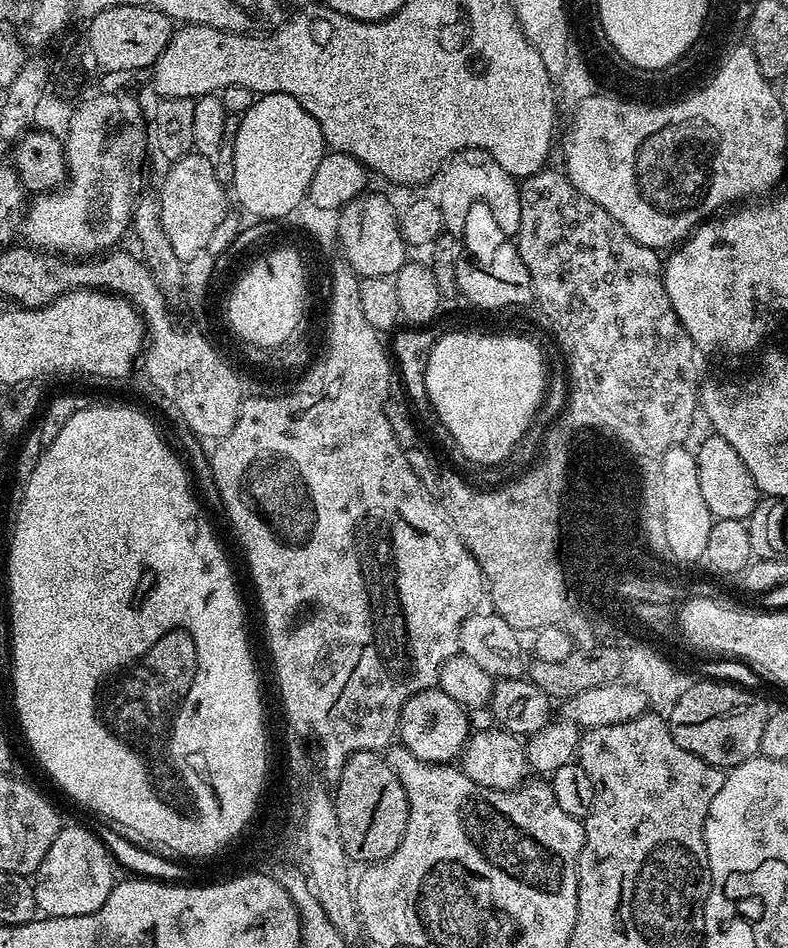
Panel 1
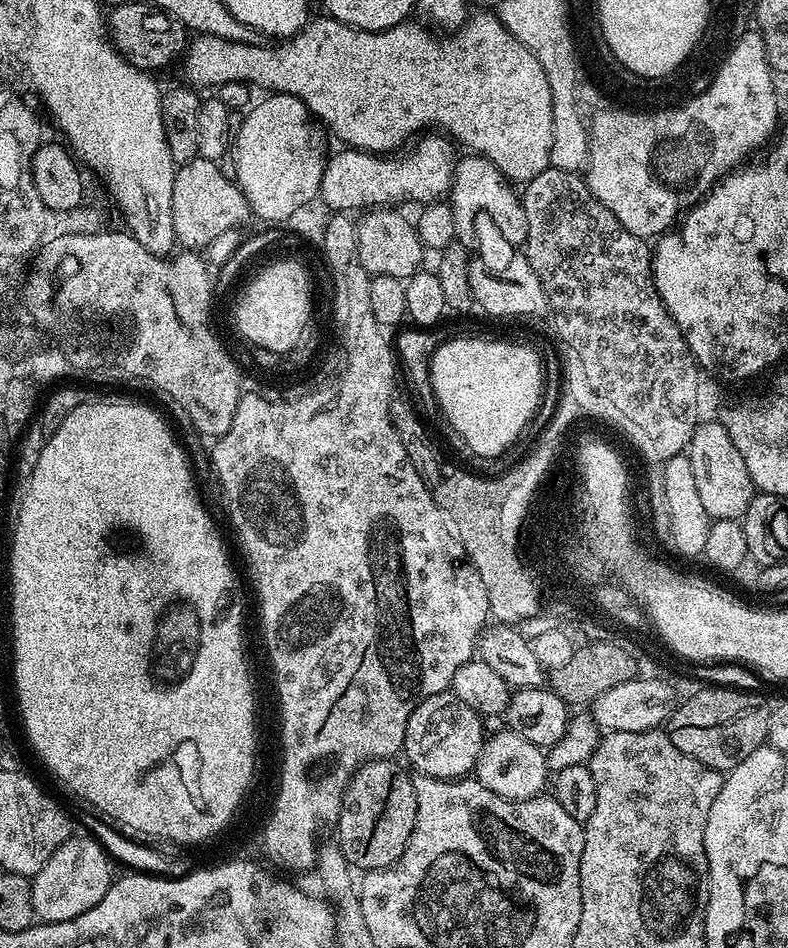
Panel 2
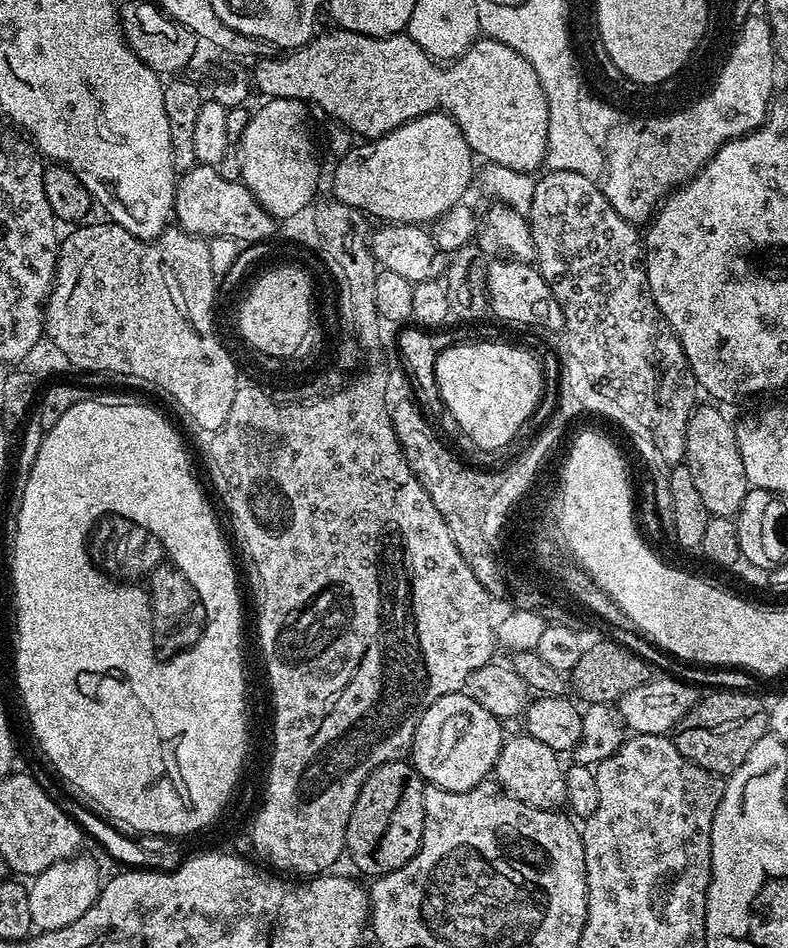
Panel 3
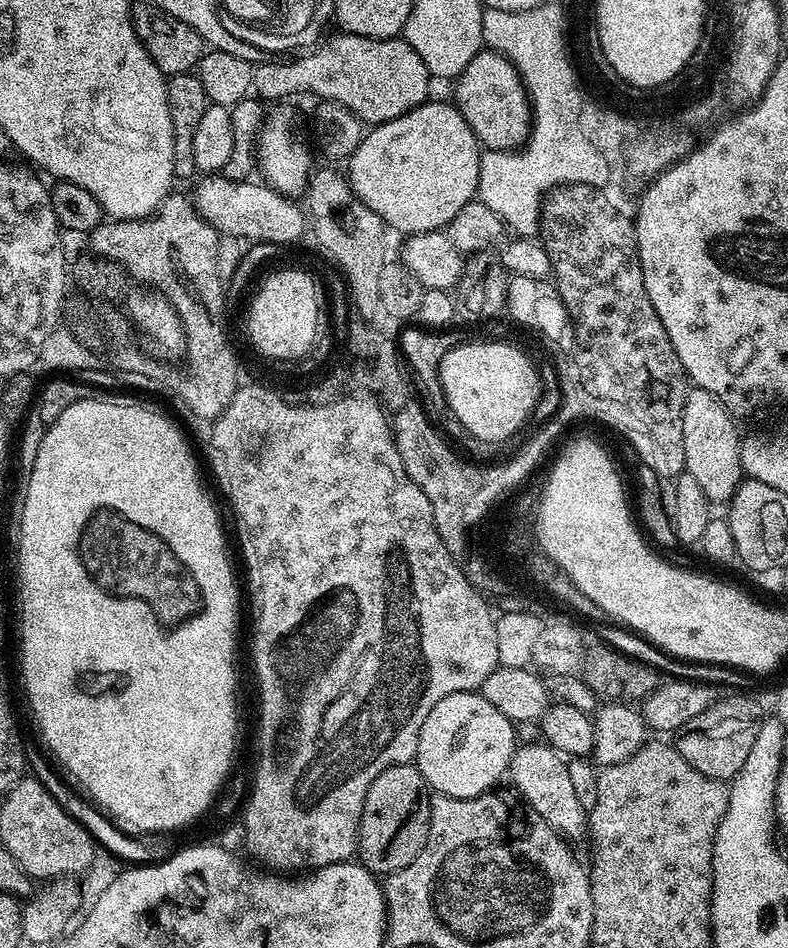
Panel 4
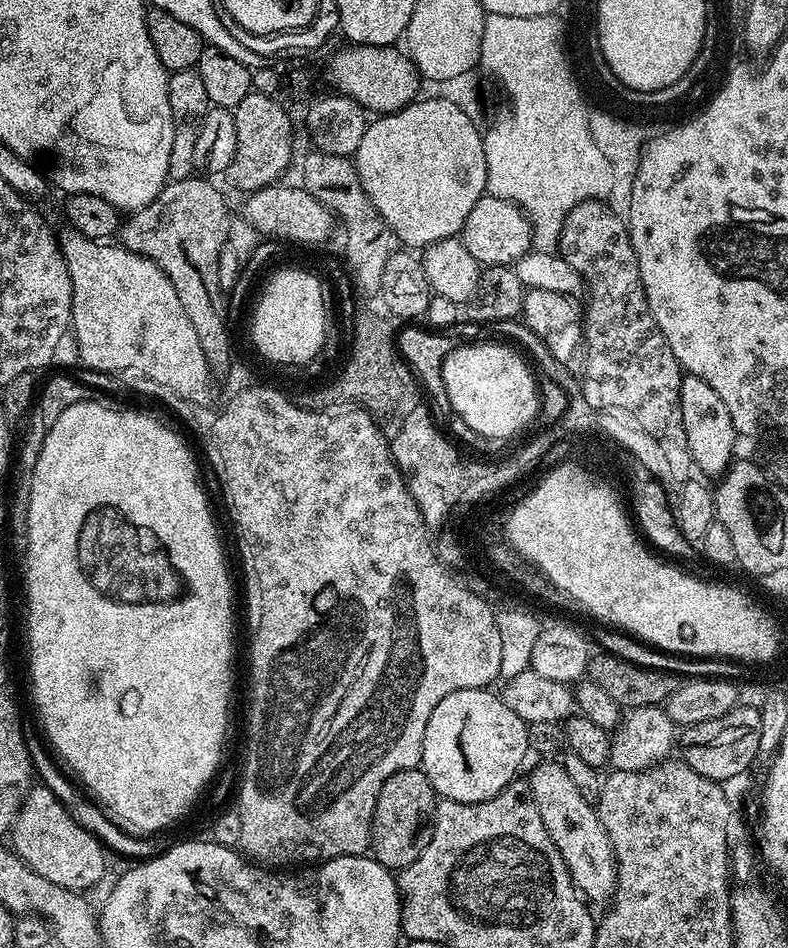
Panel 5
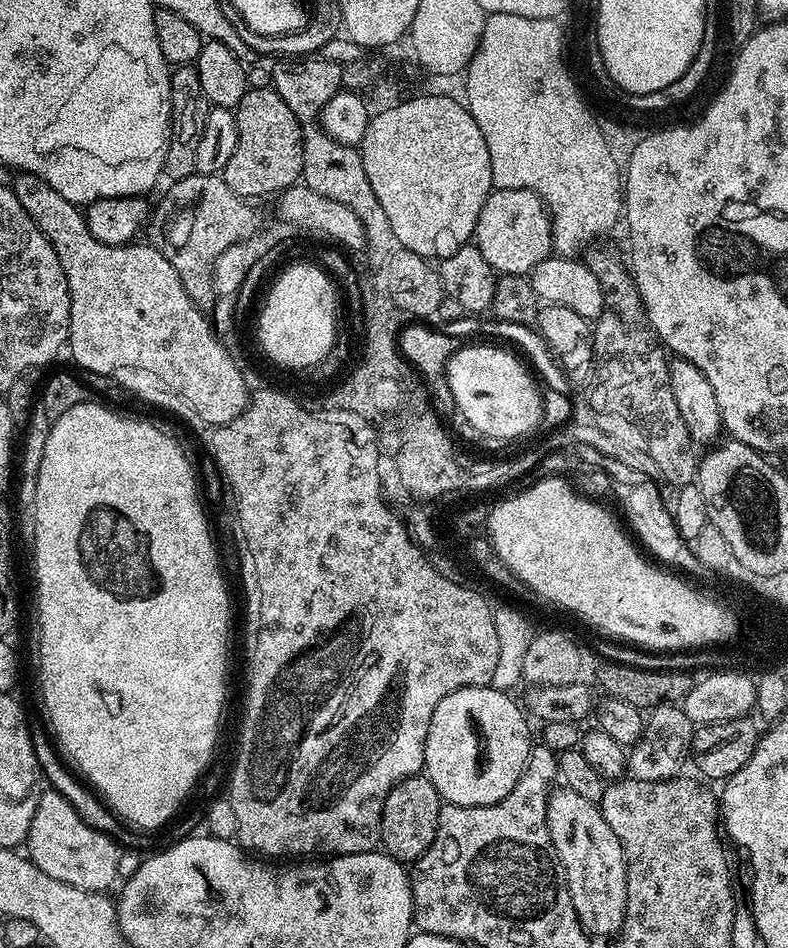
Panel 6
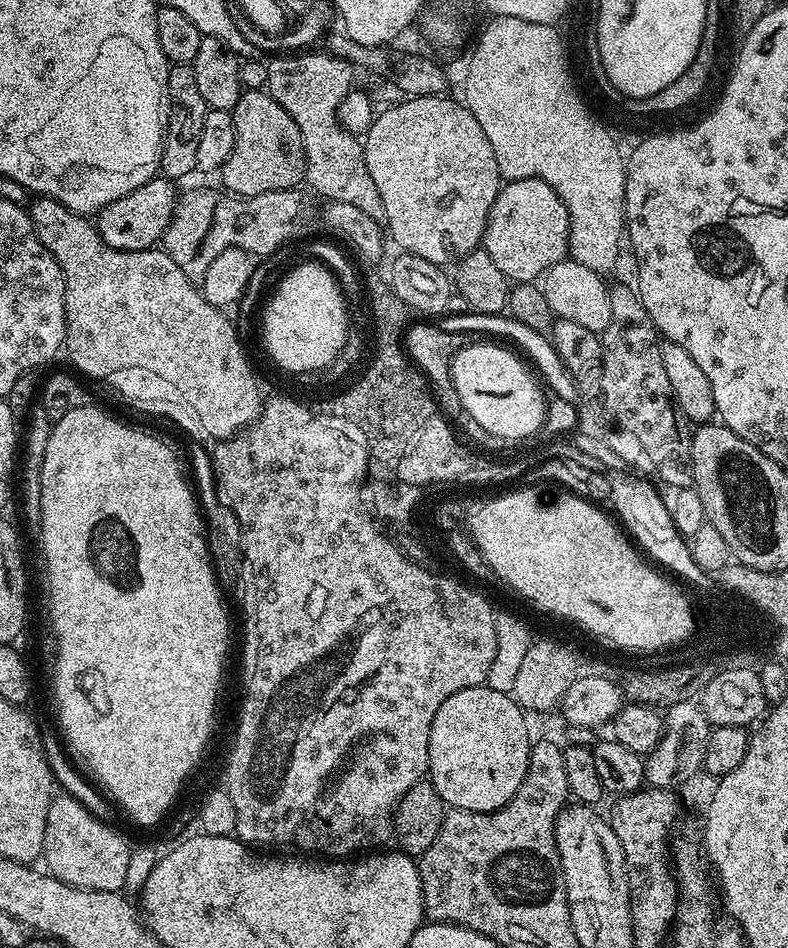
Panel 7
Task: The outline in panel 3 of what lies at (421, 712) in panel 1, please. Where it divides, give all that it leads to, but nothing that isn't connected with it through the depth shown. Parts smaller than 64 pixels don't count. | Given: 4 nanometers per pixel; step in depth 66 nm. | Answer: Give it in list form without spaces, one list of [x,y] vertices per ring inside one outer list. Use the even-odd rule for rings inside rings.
[[[467,691],[451,692],[434,702],[418,718],[410,763],[416,773],[431,787],[465,792],[481,787],[493,775],[498,754],[506,739],[501,721],[490,710],[478,706]]]

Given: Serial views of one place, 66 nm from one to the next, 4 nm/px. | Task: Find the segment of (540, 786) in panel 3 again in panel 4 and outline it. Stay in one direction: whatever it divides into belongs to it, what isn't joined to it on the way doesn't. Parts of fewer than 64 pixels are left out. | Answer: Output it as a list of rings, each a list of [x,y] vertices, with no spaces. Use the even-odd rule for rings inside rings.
[[[521,743],[512,755],[510,780],[516,783],[518,791],[524,795],[523,803],[532,808],[559,836],[569,842],[577,842],[589,835],[588,812],[578,802],[578,794],[574,790],[574,781],[570,778],[568,760],[557,752],[551,744]]]

